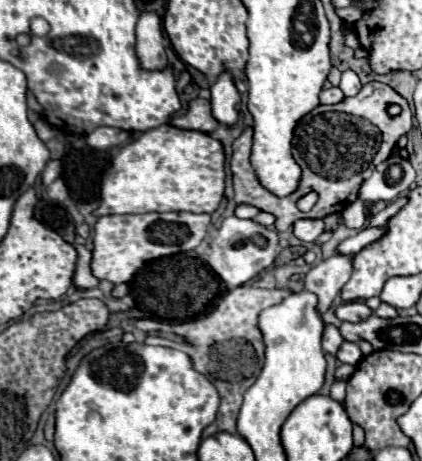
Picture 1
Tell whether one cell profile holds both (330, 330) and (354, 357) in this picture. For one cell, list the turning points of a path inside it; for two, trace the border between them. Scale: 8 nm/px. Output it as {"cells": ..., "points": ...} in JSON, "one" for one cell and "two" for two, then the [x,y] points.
{"cells":"two","points":[[336,356],[337,351],[339,350],[339,347],[343,344],[344,340]]}

